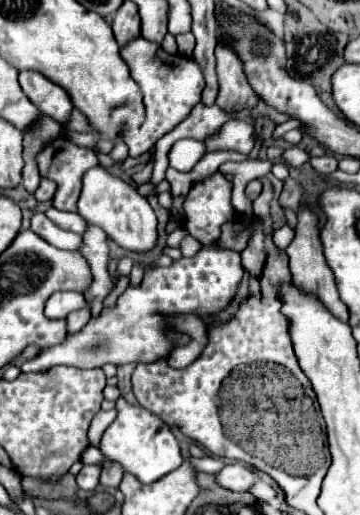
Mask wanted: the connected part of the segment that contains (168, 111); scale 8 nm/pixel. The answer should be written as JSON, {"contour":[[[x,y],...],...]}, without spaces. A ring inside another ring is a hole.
{"contour":[[[134,38],[134,42],[122,46],[120,56],[138,82],[146,108],[144,122],[137,131],[122,128],[120,132],[120,140],[127,144],[129,156],[136,158],[154,147],[164,134],[174,130],[190,114],[190,110],[202,100],[202,90],[206,82],[200,66],[192,58],[186,58],[182,54],[170,56],[160,44],[146,38]]]}

